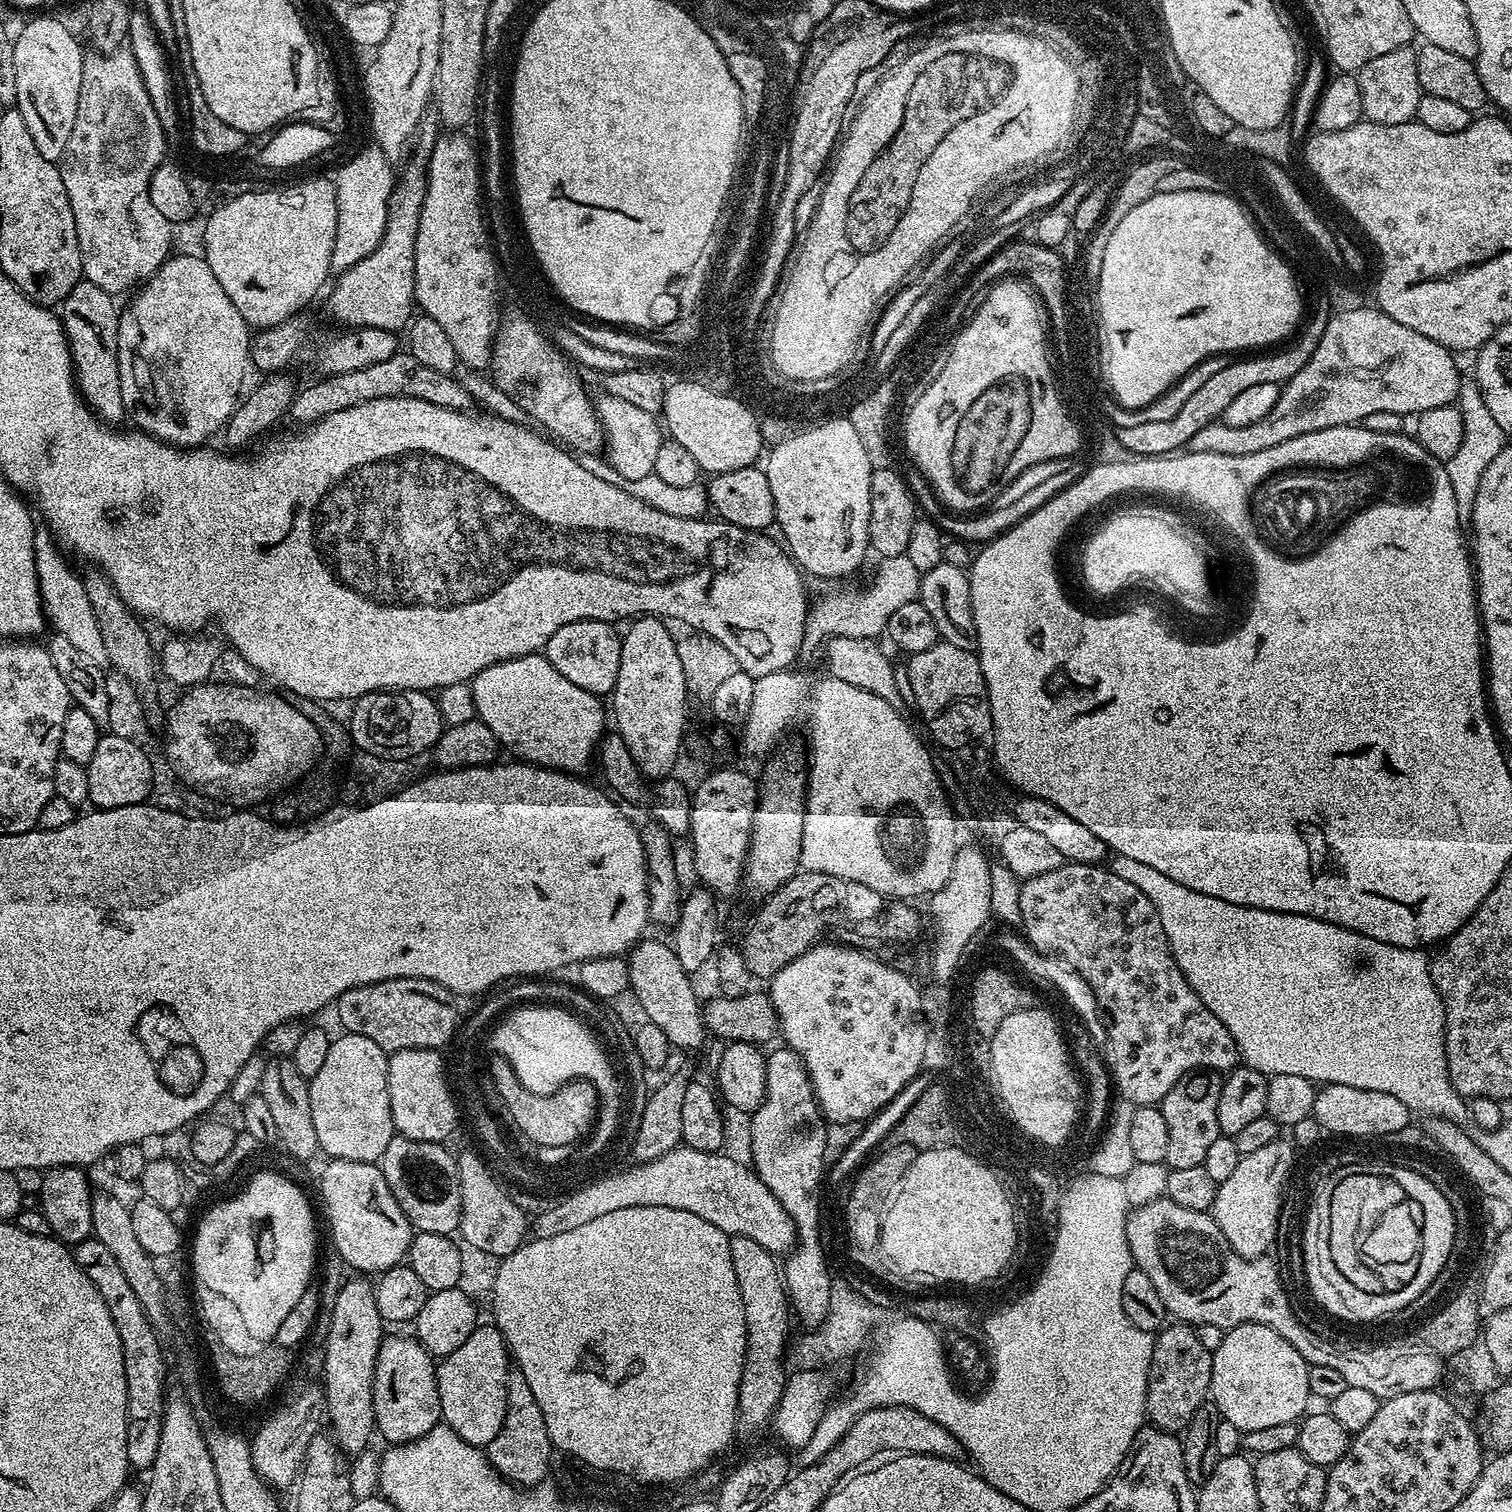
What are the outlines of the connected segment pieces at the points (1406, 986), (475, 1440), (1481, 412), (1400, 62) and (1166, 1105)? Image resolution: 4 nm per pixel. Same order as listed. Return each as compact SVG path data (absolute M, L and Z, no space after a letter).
M1113 855L1110 871L1118 874L1118 878L1126 878L1133 886L1138 886L1150 902L1154 902L1154 910L1158 910L1158 918L1162 918L1162 930L1166 930L1168 945L1172 948L1172 956L1182 974L1190 982L1192 989L1202 998L1202 1002L1230 1030L1230 1038L1240 1051L1240 1059L1247 1067L1257 1068L1269 1077L1278 1074L1298 1074L1298 1078L1306 1078L1317 1085L1341 1084L1342 1086L1358 1086L1358 1090L1378 1090L1382 1094L1394 1094L1398 1102L1402 1102L1409 1110L1424 1111L1429 1117L1442 1120L1463 1121L1466 1116L1466 1100L1453 1088L1448 1077L1446 1066L1446 1050L1444 1049L1444 1003L1440 991L1432 981L1430 956L1423 947L1403 948L1390 946L1386 942L1378 942L1361 932L1342 928L1319 920L1316 916L1302 916L1289 912L1271 912L1238 906L1230 902L1222 902L1222 898L1210 898L1210 894L1198 894L1170 878L1154 870L1154 866L1146 866L1146 862L1134 862L1134 858Z
M481 1323L454 1350L454 1354L443 1357L436 1364L436 1381L438 1382L438 1398L440 1399L440 1414L443 1423L453 1428L468 1444L483 1449L502 1430L502 1418L506 1418L506 1378L510 1371L510 1353L504 1336L491 1323Z
M1468 378L1461 381L1456 406L1459 408L1463 420L1462 443L1458 446L1456 454L1445 461L1444 465L1447 470L1447 477L1450 478L1450 486L1454 491L1455 504L1462 516L1468 516L1471 515L1482 474L1485 473L1490 462L1506 446L1506 437L1498 422L1491 416L1490 410L1487 409L1475 379Z
M1412 46L1390 50L1388 54L1378 54L1376 58L1370 58L1370 62L1366 62L1366 66L1355 73L1354 79L1362 98L1362 116L1367 123L1398 126L1415 121L1422 95L1416 53L1417 49Z
M1193 1072L1191 1076L1178 1081L1174 1090L1170 1090L1170 1094L1160 1101L1158 1107L1162 1118L1166 1118L1166 1130L1170 1133L1164 1159L1169 1169L1187 1170L1189 1166L1203 1164L1206 1150L1210 1150L1211 1144L1222 1135L1218 1126L1221 1085L1221 1077L1215 1072Z

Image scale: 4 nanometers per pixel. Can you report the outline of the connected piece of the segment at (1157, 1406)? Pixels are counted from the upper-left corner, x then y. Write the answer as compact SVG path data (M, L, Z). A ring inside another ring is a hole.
M1183 1322L1171 1324L1162 1328L1153 1339L1151 1364L1147 1376L1145 1415L1153 1427L1178 1434L1187 1428L1198 1406L1204 1404L1209 1397L1213 1356L1212 1352L1199 1341L1191 1325Z

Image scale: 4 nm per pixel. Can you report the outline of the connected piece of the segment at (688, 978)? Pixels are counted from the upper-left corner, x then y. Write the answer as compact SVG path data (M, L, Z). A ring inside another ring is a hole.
M648 939L633 943L627 953L627 987L642 1002L646 1020L666 1034L673 1049L700 1048L704 1044L706 1029L700 1016L701 997L696 997L696 992L692 989L693 977L684 969L682 962L678 962L678 954L674 954L671 943L664 941L663 944L660 940Z

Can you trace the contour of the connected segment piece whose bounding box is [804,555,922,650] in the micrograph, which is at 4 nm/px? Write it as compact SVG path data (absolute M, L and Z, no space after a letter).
M886 556L879 561L872 581L865 588L836 588L825 596L815 597L814 607L804 627L804 648L810 650L825 638L842 636L844 638L877 639L885 631L894 610L915 601L920 595L921 573L903 556Z

